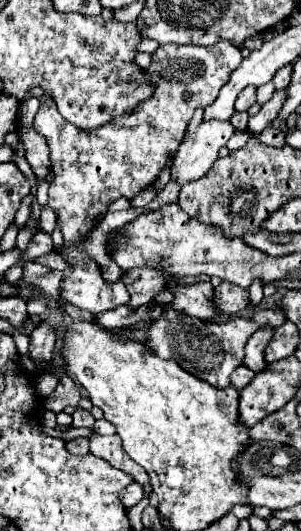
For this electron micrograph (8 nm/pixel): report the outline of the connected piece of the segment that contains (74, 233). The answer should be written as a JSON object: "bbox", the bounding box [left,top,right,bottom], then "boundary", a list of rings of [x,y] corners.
{"bbox":[33,41,243,313],"boundary":[[[219,41],[209,47],[193,47],[193,45],[161,45],[153,55],[151,55],[151,65],[145,69],[149,83],[155,87],[153,95],[139,103],[131,113],[125,113],[123,117],[115,117],[113,121],[105,123],[99,129],[79,129],[73,123],[65,121],[57,113],[57,105],[53,99],[47,99],[33,121],[33,127],[39,135],[45,137],[49,145],[49,157],[51,157],[51,171],[53,171],[53,181],[49,185],[49,207],[57,215],[57,225],[63,233],[65,249],[61,251],[61,257],[73,267],[71,273],[65,273],[63,277],[63,289],[61,289],[61,299],[77,305],[79,309],[85,309],[89,313],[101,313],[107,309],[115,309],[119,305],[127,305],[127,289],[121,281],[117,283],[105,283],[101,277],[101,269],[97,263],[83,251],[81,243],[91,235],[91,231],[99,225],[99,219],[107,213],[105,203],[109,205],[117,197],[133,199],[139,191],[143,191],[155,177],[159,177],[167,157],[171,157],[177,147],[181,145],[181,139],[185,135],[185,129],[195,113],[197,107],[207,107],[215,97],[219,95],[219,89],[227,83],[227,77],[239,67],[243,61],[243,55],[239,47],[235,47],[229,41]]]}

